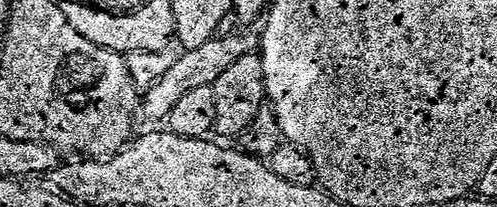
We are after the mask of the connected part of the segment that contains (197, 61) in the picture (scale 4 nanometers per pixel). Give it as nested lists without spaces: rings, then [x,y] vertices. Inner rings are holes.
[[[235,31],[228,38],[214,37],[208,43],[204,43],[204,47],[179,52],[179,57],[163,71],[162,78],[147,93],[145,90],[144,100],[140,105],[144,117],[146,113],[150,121],[165,122],[176,107],[176,103],[184,99],[184,95],[196,91],[196,87],[213,87],[216,79],[220,79],[220,75],[224,75],[224,71],[228,71],[232,63],[237,63],[240,59],[244,59],[244,55],[253,53],[259,48],[259,38],[255,34],[253,37],[252,34],[254,33],[250,31]]]

